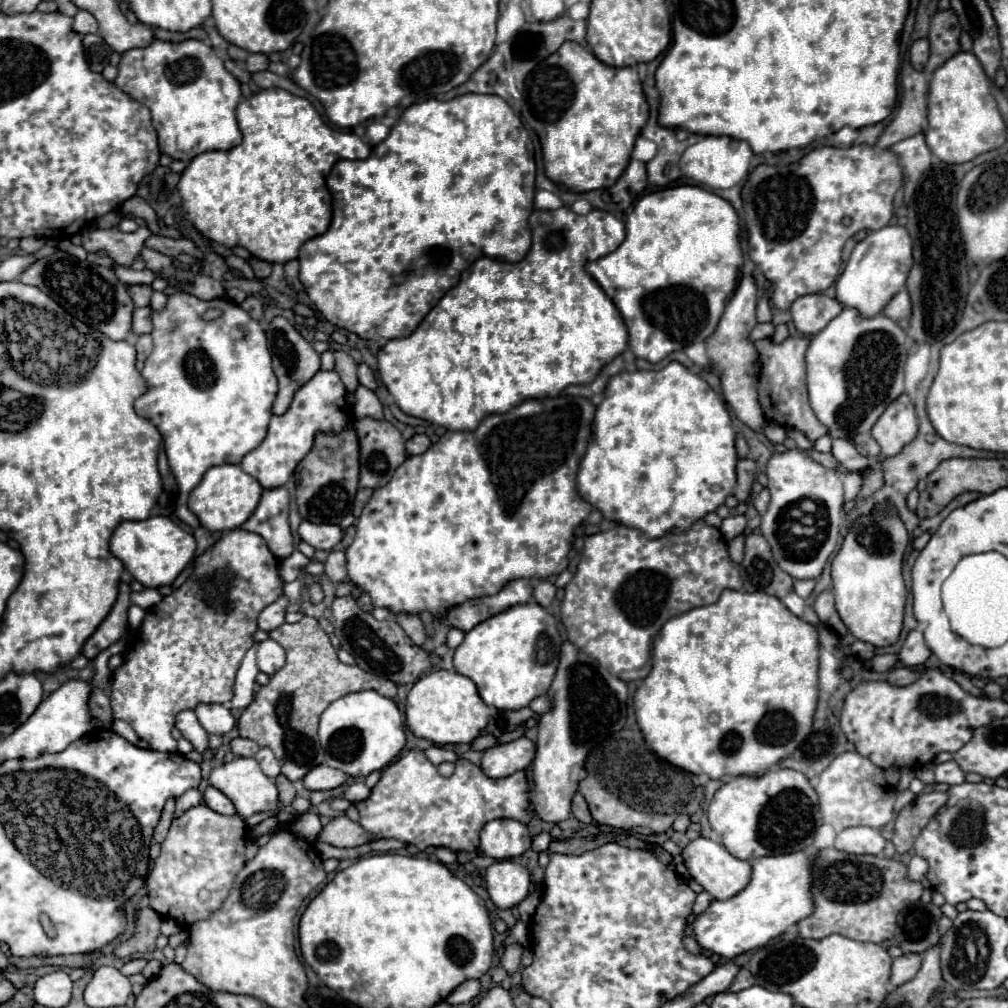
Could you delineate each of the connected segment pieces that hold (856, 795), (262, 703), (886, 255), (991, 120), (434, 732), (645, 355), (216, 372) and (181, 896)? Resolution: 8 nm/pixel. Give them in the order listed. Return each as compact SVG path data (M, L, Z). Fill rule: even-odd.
M850 751L836 757L820 775L816 783L816 793L820 801L820 814L822 824L814 830L814 841L809 849L816 849L816 855L820 849L836 849L836 837L850 827L856 825L868 825L874 829L884 827L894 819L894 801L896 801L896 789L886 783L884 771L868 761L868 757Z
M304 615L298 623L284 623L270 631L270 639L284 647L286 665L270 677L270 683L264 685L256 699L246 707L238 719L238 731L240 737L272 749L276 759L282 763L282 775L286 775L290 781L298 781L324 761L324 751L320 747L316 729L322 711L332 701L368 689L378 691L382 697L394 699L396 685L392 681L378 679L374 673L364 673L364 669L356 665L344 665L314 617Z
M886 225L868 233L866 239L856 243L842 275L836 281L836 299L844 307L858 309L864 317L882 313L884 305L906 285L906 277L912 269L912 239L902 225Z
M960 51L934 71L928 91L928 123L926 145L944 163L966 163L1004 145L1006 123L992 95L992 81L974 53Z
M436 669L422 675L408 693L406 699L406 725L408 729L422 739L428 739L436 745L456 745L456 743L472 743L480 735L480 731L489 722L491 710L484 705L478 695L476 685L456 673Z
M678 185L644 195L626 219L624 243L610 255L588 263L586 271L618 307L630 333L632 353L650 363L658 363L672 351L706 341L716 331L724 305L738 285L740 267L742 249L734 207L698 185Z
M178 293L168 297L166 309L152 313L152 339L154 351L146 359L142 375L146 379L148 391L134 403L134 409L140 417L154 423L164 439L164 449L168 465L178 483L178 499L174 513L178 519L192 529L200 527L196 515L188 509L188 493L200 483L202 475L216 465L232 463L238 465L246 453L256 449L264 441L268 431L268 421L272 417L272 403L278 393L278 381L272 373L272 355L268 353L266 335L256 319L252 319L244 309L228 299L200 301L194 295ZM208 309L220 309L222 315L216 321L202 321L202 313Z
M204 803L174 819L162 843L160 857L154 861L154 867L146 877L152 909L166 919L176 919L182 927L190 927L220 909L232 889L234 877L246 863L246 839L248 829L240 817L230 819L212 811Z

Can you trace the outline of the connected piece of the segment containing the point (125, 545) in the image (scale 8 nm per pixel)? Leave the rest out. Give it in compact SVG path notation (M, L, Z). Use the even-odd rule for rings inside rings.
M156 515L144 521L120 523L112 535L110 551L124 563L126 571L130 571L132 577L144 587L162 587L172 585L174 579L182 573L182 569L194 559L196 541L192 533L184 531L170 517Z

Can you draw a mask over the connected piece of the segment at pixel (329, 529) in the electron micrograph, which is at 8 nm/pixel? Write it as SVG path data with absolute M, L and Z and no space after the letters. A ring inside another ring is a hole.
M310 521L300 525L302 541L310 543L314 549L334 549L342 541L342 529L338 525L314 525Z

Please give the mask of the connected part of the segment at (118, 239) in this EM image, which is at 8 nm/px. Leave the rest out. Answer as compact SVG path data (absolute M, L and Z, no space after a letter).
M138 227L134 233L122 233L114 229L94 229L82 235L82 247L88 253L104 251L118 265L130 267L136 257L140 257L140 249L152 232L148 227Z

